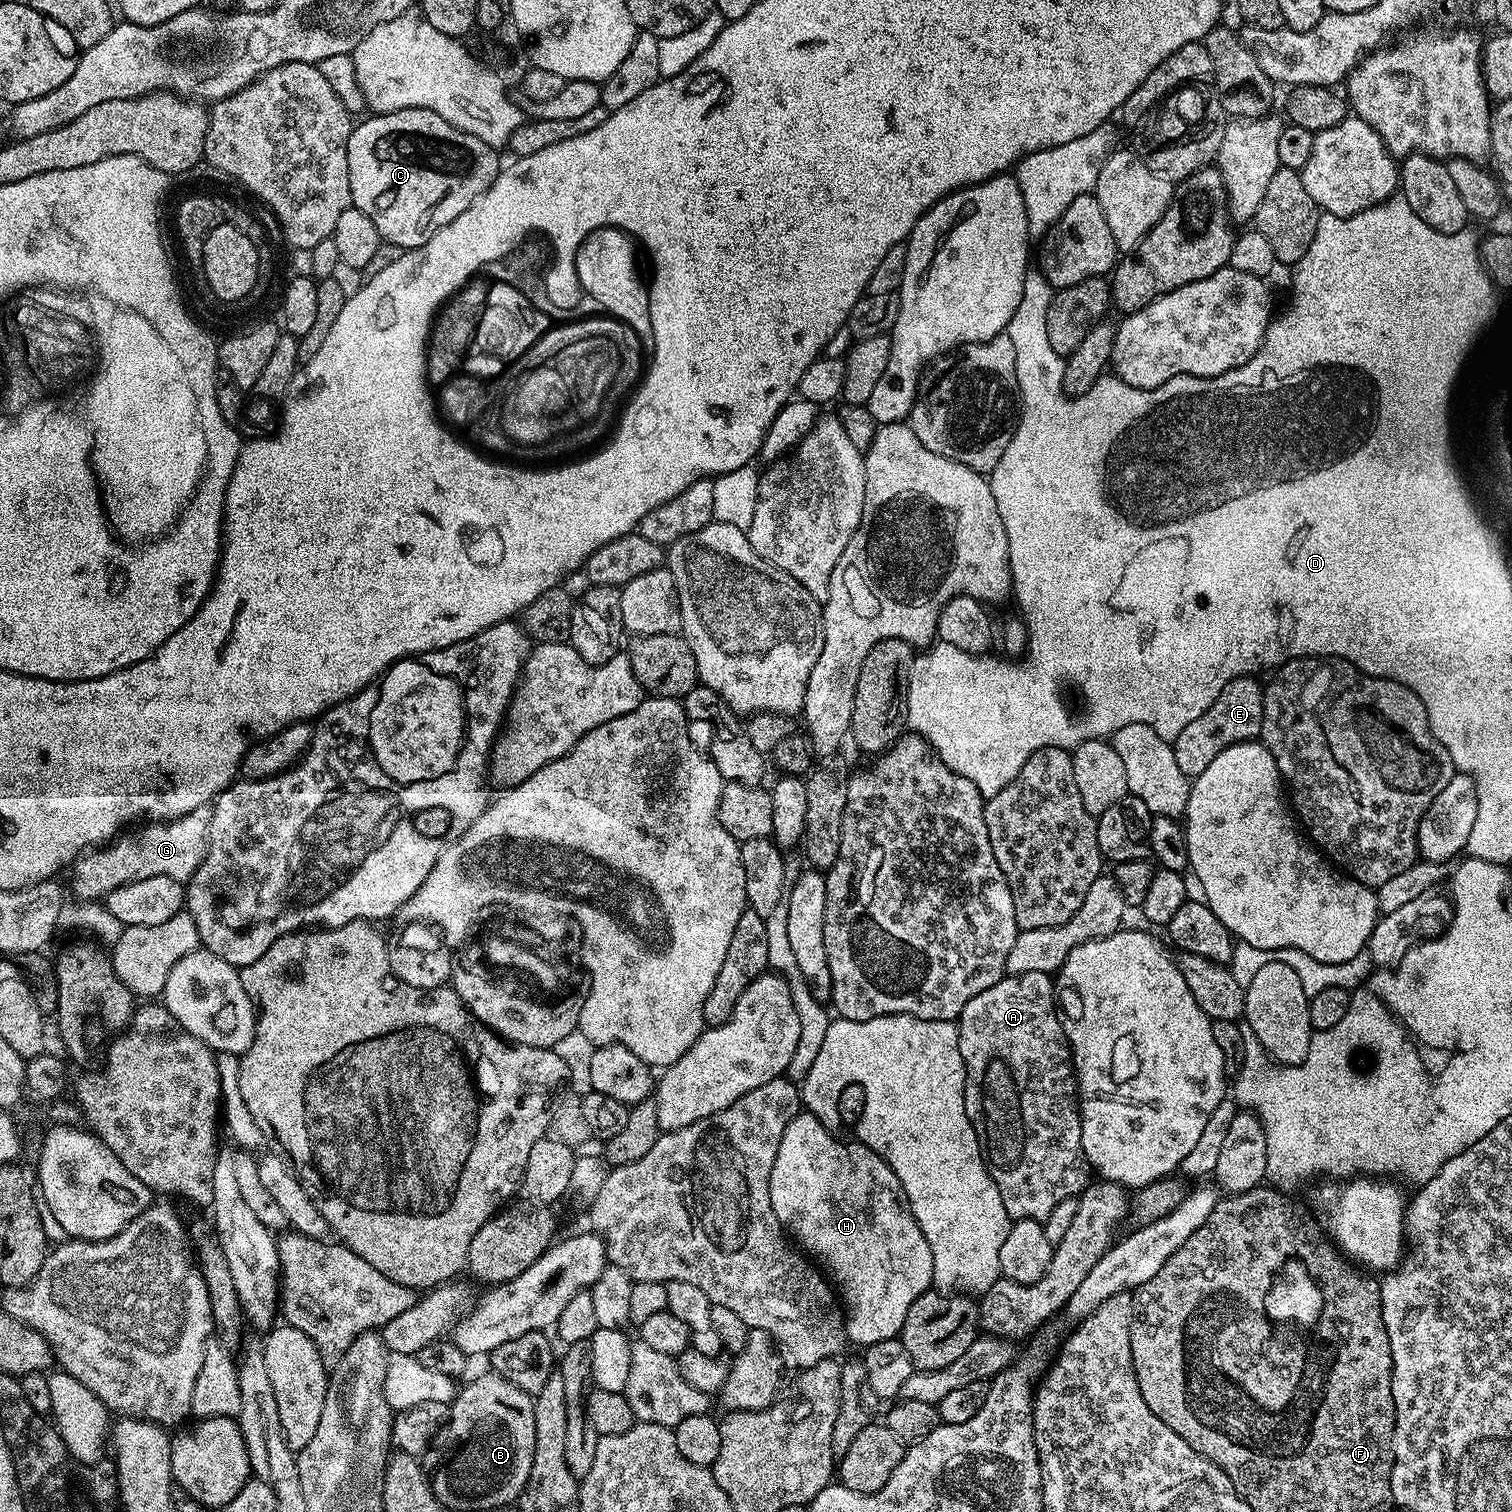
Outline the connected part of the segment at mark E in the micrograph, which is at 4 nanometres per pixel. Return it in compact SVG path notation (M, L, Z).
M1255 675L1239 676L1231 680L1222 694L1218 694L1210 710L1206 710L1202 718L1194 718L1194 722L1190 722L1190 726L1186 726L1182 734L1178 734L1172 749L1174 758L1178 758L1182 774L1194 778L1202 774L1202 770L1206 770L1206 766L1210 766L1210 762L1214 762L1214 758L1218 758L1218 754L1226 750L1226 746L1247 744L1259 737L1264 709L1264 684L1256 680L1259 679Z

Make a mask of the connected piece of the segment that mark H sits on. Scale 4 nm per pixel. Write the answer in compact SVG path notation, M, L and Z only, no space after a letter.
M808 1110L801 1111L786 1126L782 1142L778 1142L774 1170L770 1170L770 1206L774 1206L785 1233L815 1257L826 1272L828 1267L827 1275L846 1309L845 1337L859 1346L894 1340L900 1335L906 1314L910 1314L910 1306L932 1288L934 1258L930 1258L926 1234L922 1234L894 1170L865 1144L843 1144L828 1133L828 1126Z

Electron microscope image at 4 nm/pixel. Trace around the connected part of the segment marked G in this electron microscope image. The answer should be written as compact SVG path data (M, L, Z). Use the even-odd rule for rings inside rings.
M205 806L176 820L148 822L125 830L115 840L77 856L70 868L73 897L80 902L100 902L118 886L142 882L142 878L161 876L186 882L206 858L211 821L212 809Z

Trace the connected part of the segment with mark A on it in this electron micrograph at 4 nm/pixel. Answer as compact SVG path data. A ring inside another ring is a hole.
M1035 972L1025 976L1005 975L1004 979L994 982L994 986L990 986L990 990L982 990L982 994L974 994L974 998L970 998L970 1002L966 1002L966 1006L960 1011L958 1017L958 1027L960 1029L958 1046L964 1059L966 1114L978 1134L978 1142L988 1167L988 1173L998 1186L998 1194L1002 1196L1002 1204L1006 1208L1006 1214L1012 1222L1017 1220L1047 1221L1048 1215L1054 1210L1054 1206L1058 1206L1058 1202L1063 1202L1071 1196L1079 1197L1090 1183L1088 1159L1085 1158L1082 1150L1082 1126L1080 1125L1076 1069L1072 1067L1072 1048L1068 1044L1056 1006L1053 977L1046 972Z

